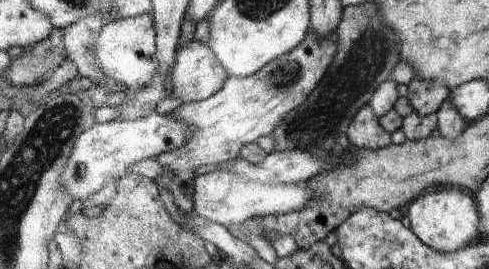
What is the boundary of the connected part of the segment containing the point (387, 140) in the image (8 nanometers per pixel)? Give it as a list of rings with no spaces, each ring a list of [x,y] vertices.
[[[368,105],[357,113],[345,134],[349,138],[350,147],[356,149],[377,150],[392,144],[392,135],[380,125]]]

